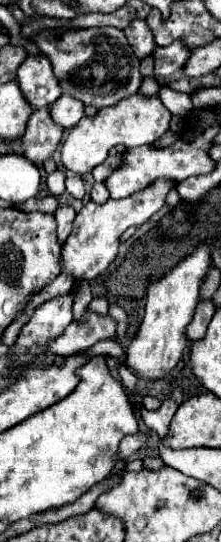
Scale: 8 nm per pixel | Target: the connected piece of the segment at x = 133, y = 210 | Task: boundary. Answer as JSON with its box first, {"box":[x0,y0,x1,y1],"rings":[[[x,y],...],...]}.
{"box":[59,181,175,281],"rings":[[[155,181],[149,189],[129,195],[127,199],[109,199],[103,205],[89,201],[77,213],[77,217],[73,221],[73,231],[67,237],[67,241],[63,243],[61,263],[59,263],[61,271],[71,275],[75,281],[79,281],[79,279],[91,281],[99,273],[103,273],[109,267],[109,263],[117,257],[121,235],[125,233],[125,229],[129,229],[131,225],[143,225],[145,221],[149,221],[149,217],[155,215],[165,205],[165,197],[173,185],[175,183],[171,183],[171,181]]]}

